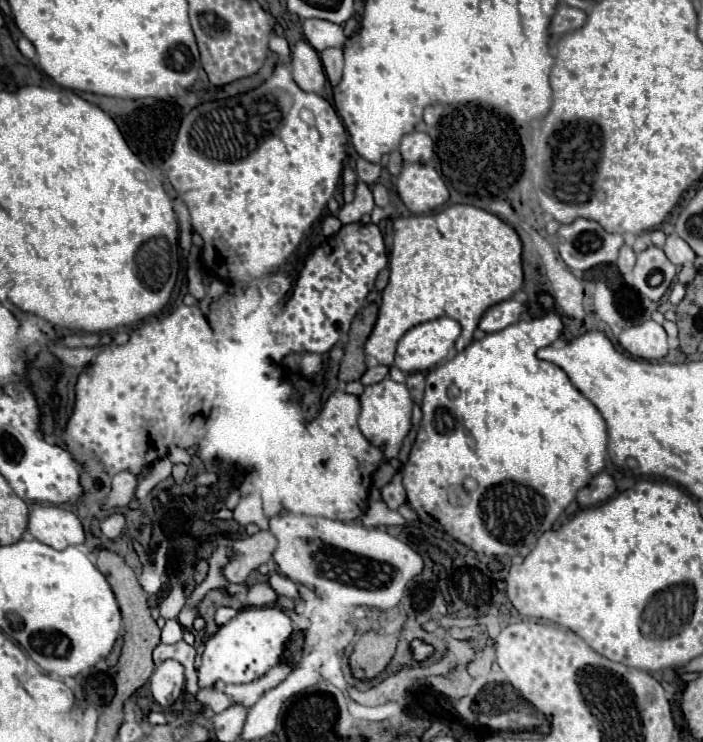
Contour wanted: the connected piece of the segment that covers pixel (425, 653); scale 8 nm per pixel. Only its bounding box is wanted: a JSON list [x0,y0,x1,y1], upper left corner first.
[409,639,435,663]

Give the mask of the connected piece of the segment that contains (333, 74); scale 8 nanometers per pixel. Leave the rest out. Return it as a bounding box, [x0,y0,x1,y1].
[321,49,343,87]

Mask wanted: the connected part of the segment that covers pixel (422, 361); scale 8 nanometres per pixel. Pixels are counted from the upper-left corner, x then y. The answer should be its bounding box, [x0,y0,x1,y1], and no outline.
[395,317,461,375]

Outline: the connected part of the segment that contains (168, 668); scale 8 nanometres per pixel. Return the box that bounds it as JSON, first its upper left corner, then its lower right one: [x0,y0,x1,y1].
[151,659,185,709]

